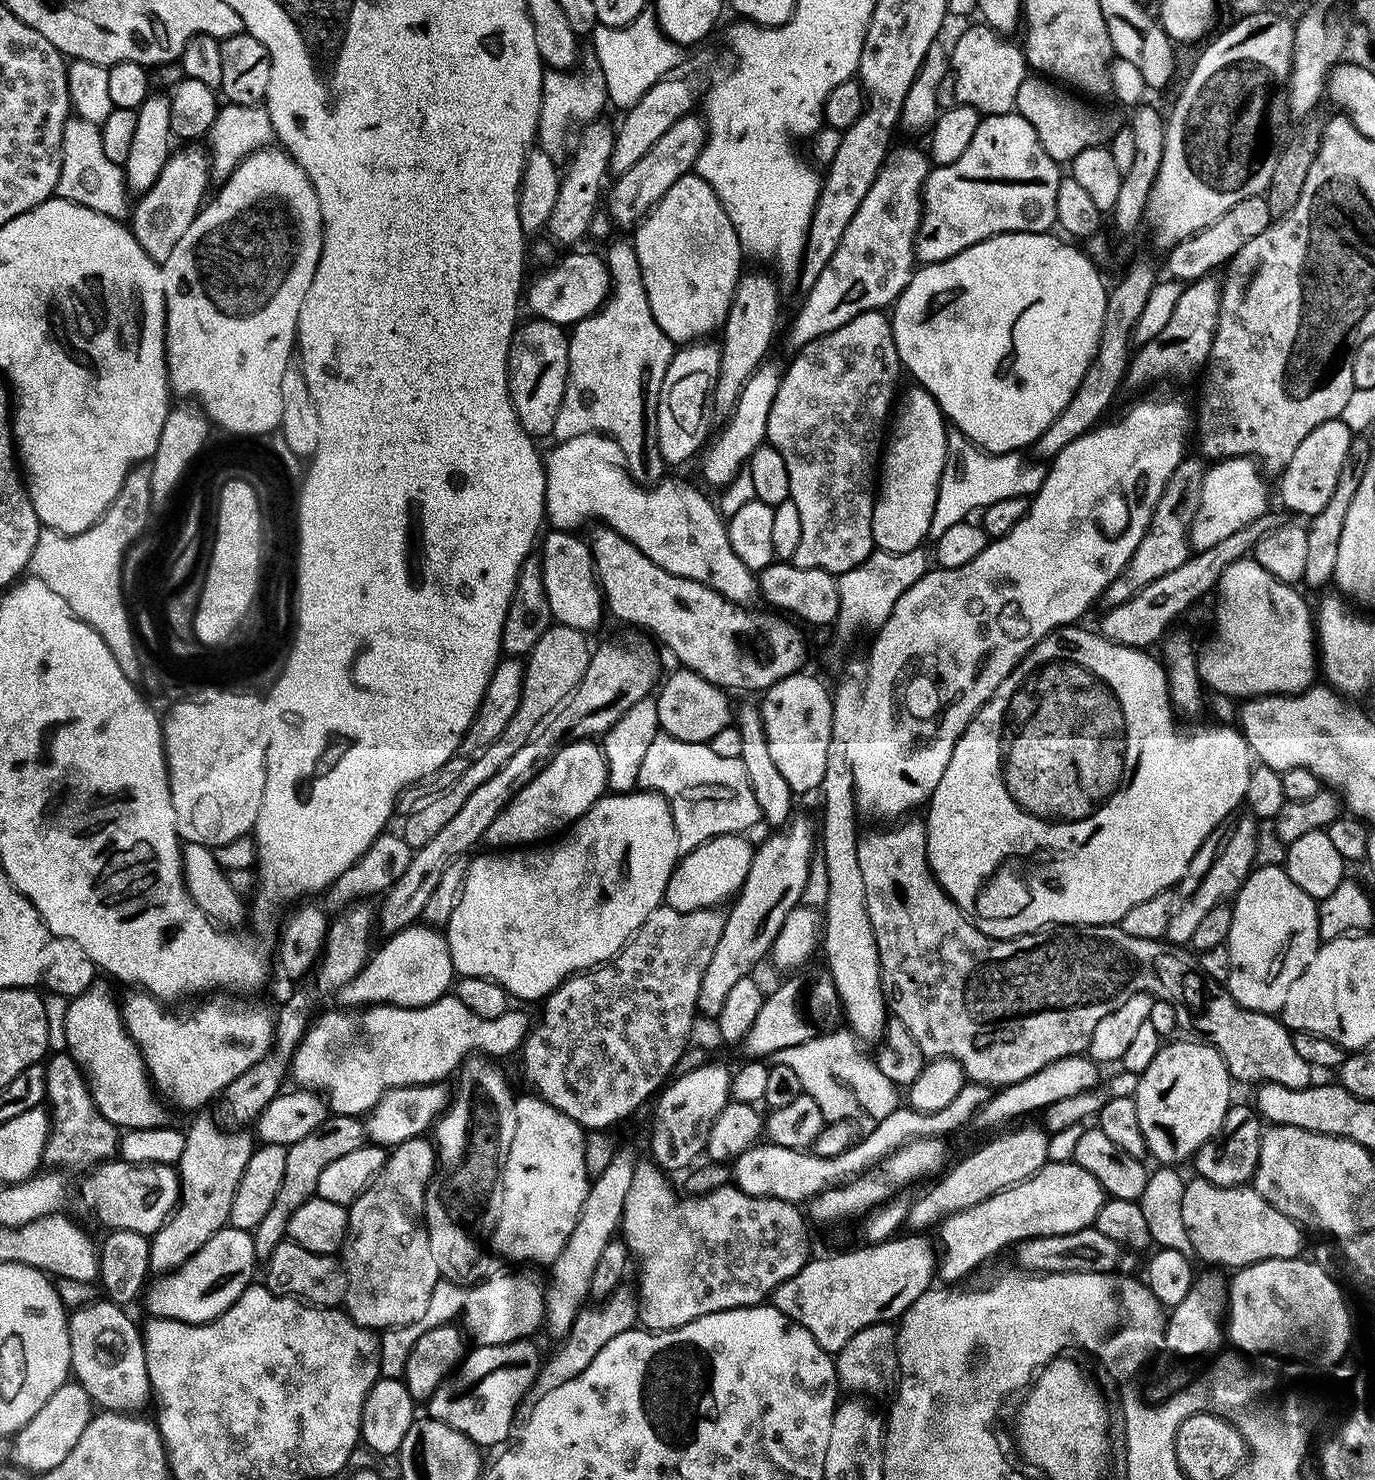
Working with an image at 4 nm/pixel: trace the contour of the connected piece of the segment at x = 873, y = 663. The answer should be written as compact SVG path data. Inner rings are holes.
M1144 400L1141 404L1136 404L1128 413L1125 414L1124 420L1120 420L1117 424L1106 424L1106 422L1101 423L1099 426L1092 428L1091 431L1088 431L1082 434L1080 437L1074 439L1065 449L1063 449L1058 455L1053 457L1050 460L1050 463L1047 465L1046 471L1044 473L1044 481L1040 487L1040 491L1035 493L1031 497L1028 513L1021 518L1020 522L1013 526L1006 535L995 537L991 542L986 545L980 553L976 555L970 562L966 562L962 566L957 568L941 568L939 566L933 567L931 570L925 572L924 576L918 578L916 582L909 589L906 589L905 592L901 595L896 602L894 602L892 613L886 618L884 624L875 629L874 634L876 637L872 640L872 649L868 652L868 662L866 661L866 671L863 673L863 683L864 683L864 697L862 698L862 710L861 717L858 721L858 730L857 730L857 740L853 742L852 750L852 772L853 772L853 790L856 795L856 806L861 813L864 812L868 816L877 816L880 820L888 820L891 816L896 816L895 818L903 817L905 814L911 813L908 812L911 808L916 808L919 806L927 805L928 801L932 799L934 790L938 786L938 782L942 782L942 774L946 774L946 766L950 766L950 758L954 754L954 746L958 742L958 738L966 730L966 726L971 722L973 716L976 712L985 704L986 701L992 697L994 690L998 690L998 686L1001 682L1006 679L1007 676L1013 672L1018 665L1020 665L1021 658L1036 645L1037 642L1043 640L1045 636L1050 635L1051 632L1056 631L1057 628L1063 628L1065 626L1071 625L1073 622L1079 621L1076 620L1088 607L1091 606L1095 600L1099 601L1107 588L1113 584L1115 580L1118 579L1124 572L1124 567L1130 562L1130 558L1134 554L1134 550L1138 550L1138 542L1142 542L1142 538L1146 534L1146 530L1150 526L1152 521L1152 515L1154 510L1158 506L1158 502L1162 498L1164 493L1164 487L1166 482L1170 482L1170 478L1174 474L1174 470L1179 464L1185 459L1186 453L1184 453L1184 443L1188 440L1188 432L1190 436L1190 429L1194 424L1194 416L1190 411L1190 408L1187 408L1180 400ZM1065 464L1066 467L1072 468L1075 464L1084 464L1084 480L1080 480L1077 484L1072 484L1072 480L1068 476L1064 476L1060 480L1060 467Z

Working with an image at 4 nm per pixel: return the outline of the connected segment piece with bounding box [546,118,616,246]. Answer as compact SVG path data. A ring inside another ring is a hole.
M597 118L592 120L591 122L585 123L583 125L584 128L584 133L581 134L580 136L580 145L577 146L576 149L573 150L572 152L572 161L569 162L568 164L568 169L565 167L563 169L562 175L560 177L560 185L558 186L558 198L554 202L554 210L550 214L550 218L548 219L548 226L546 229L547 235L552 235L554 239L557 240L558 243L560 244L572 244L568 246L576 246L579 244L576 244L579 242L580 239L583 238L584 235L587 234L588 232L588 227L591 226L592 224L592 215L595 214L596 212L596 203L599 202L601 203L602 200L602 188L600 192L600 183L603 182L604 180L604 171L607 173L609 171L611 162L612 162L612 147L614 146L614 142L616 141L616 134L613 128L613 125L608 125L606 121L604 121L604 118Z

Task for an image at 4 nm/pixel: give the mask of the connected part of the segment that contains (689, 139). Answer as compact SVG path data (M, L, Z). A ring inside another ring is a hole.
M689 114L674 122L674 126L670 126L670 130L666 130L666 134L662 134L662 138L658 138L658 142L654 142L654 146L650 146L650 150L646 150L646 154L642 154L634 166L630 166L630 170L615 177L616 185L606 192L609 218L620 228L635 229L652 205L660 201L662 194L666 194L666 190L670 190L678 178L689 175L695 169L705 135L706 124L699 115Z

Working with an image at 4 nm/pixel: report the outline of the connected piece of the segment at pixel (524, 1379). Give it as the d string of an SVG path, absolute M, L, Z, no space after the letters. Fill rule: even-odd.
M525 1338L509 1344L481 1344L473 1347L460 1361L460 1367L432 1391L431 1398L426 1402L427 1415L438 1422L446 1422L446 1426L454 1426L454 1430L466 1434L466 1438L473 1440L477 1446L502 1443L508 1431L514 1428L515 1407L540 1372L542 1354L540 1356L532 1342Z

